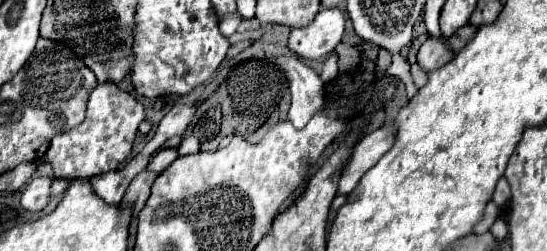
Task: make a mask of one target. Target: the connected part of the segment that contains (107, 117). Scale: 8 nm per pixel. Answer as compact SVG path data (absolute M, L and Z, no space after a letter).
M98 84L98 88L92 90L90 94L84 122L64 134L58 134L46 152L54 176L66 180L68 178L88 180L90 176L116 170L124 160L130 158L132 142L142 120L144 106L140 100L136 100L126 90L120 90L116 84Z

